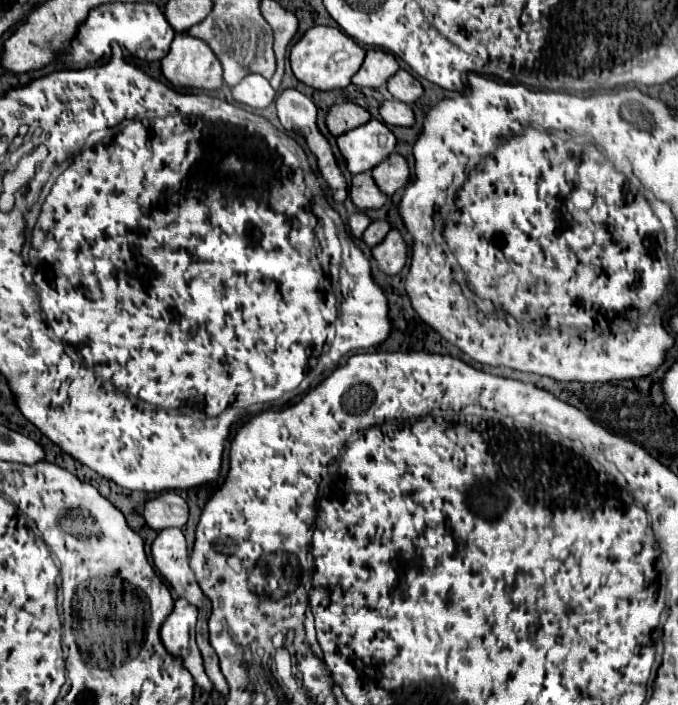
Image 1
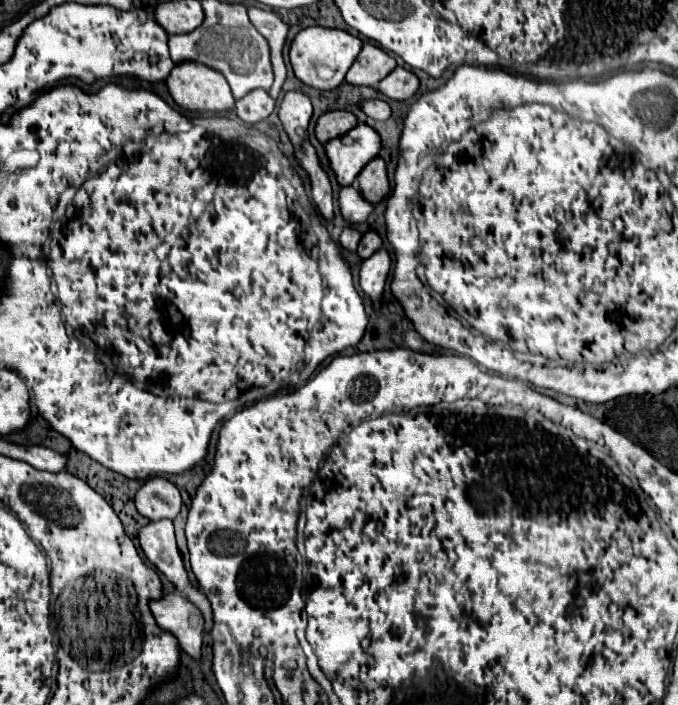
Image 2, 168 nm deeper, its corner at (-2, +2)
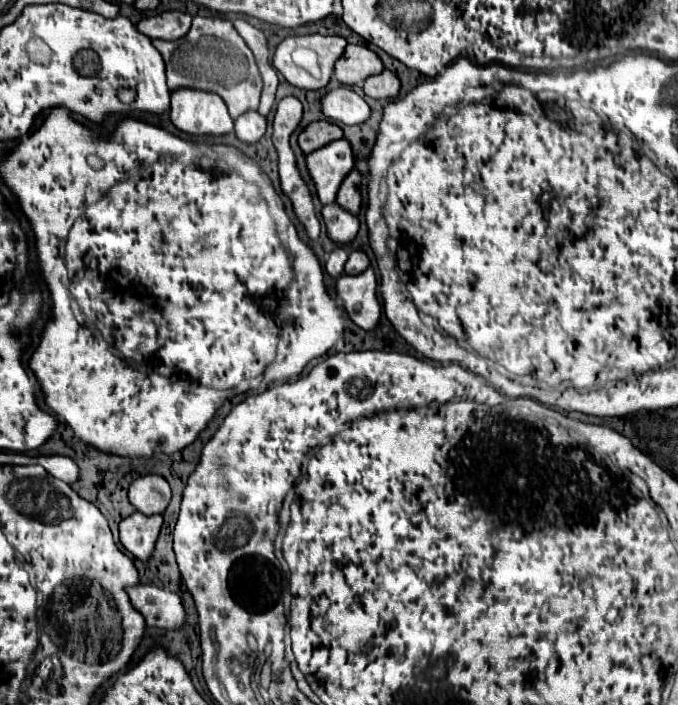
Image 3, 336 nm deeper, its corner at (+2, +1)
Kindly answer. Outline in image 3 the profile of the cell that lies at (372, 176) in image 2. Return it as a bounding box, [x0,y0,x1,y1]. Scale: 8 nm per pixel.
[338,169,362,215]

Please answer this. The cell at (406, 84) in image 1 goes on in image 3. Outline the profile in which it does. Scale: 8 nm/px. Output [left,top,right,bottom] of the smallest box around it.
[362,69,400,99]

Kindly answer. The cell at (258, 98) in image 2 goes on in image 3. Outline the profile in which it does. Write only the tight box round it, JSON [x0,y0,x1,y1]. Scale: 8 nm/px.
[234,109,266,143]

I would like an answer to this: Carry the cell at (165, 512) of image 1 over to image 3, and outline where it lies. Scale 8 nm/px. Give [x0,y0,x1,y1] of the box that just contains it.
[128,475,172,515]

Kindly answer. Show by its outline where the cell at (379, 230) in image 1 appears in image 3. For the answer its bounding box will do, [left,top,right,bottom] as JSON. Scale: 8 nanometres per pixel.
[344,249,370,275]

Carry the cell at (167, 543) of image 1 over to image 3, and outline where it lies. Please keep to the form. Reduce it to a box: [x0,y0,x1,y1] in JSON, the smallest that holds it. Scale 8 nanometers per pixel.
[120,513,162,561]

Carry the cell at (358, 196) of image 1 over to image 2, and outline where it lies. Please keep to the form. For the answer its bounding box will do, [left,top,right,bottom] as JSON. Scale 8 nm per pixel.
[338,186,374,226]

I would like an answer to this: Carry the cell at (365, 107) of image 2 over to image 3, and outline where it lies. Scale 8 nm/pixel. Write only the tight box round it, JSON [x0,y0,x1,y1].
[322,87,370,125]

